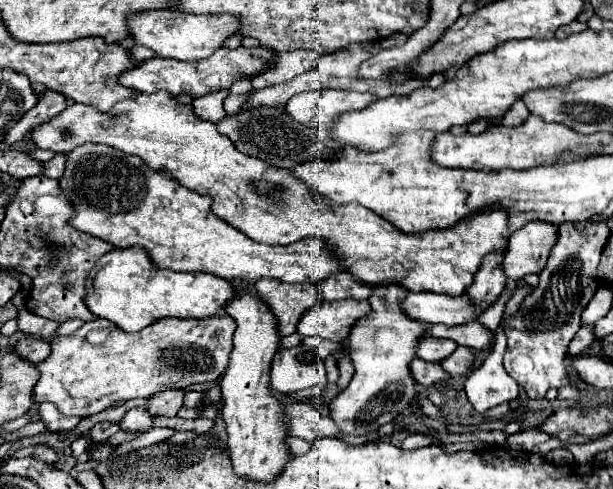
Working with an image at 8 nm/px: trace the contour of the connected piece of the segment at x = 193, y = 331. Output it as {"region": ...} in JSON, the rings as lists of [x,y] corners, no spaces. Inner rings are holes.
{"region":[[[231,316],[205,320],[159,318],[141,332],[129,334],[105,318],[95,318],[71,336],[51,340],[51,354],[35,364],[39,380],[33,386],[33,402],[51,402],[63,416],[85,418],[119,400],[147,398],[161,390],[213,382],[227,368],[235,328]]]}

